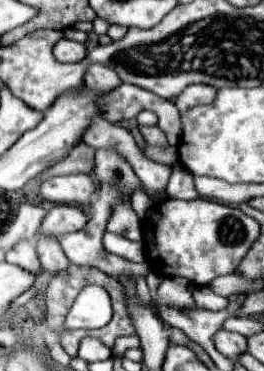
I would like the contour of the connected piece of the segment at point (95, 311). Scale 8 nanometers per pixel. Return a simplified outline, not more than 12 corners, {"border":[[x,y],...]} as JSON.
{"border":[[89,284],[74,301],[66,329],[108,325],[108,293]]}

